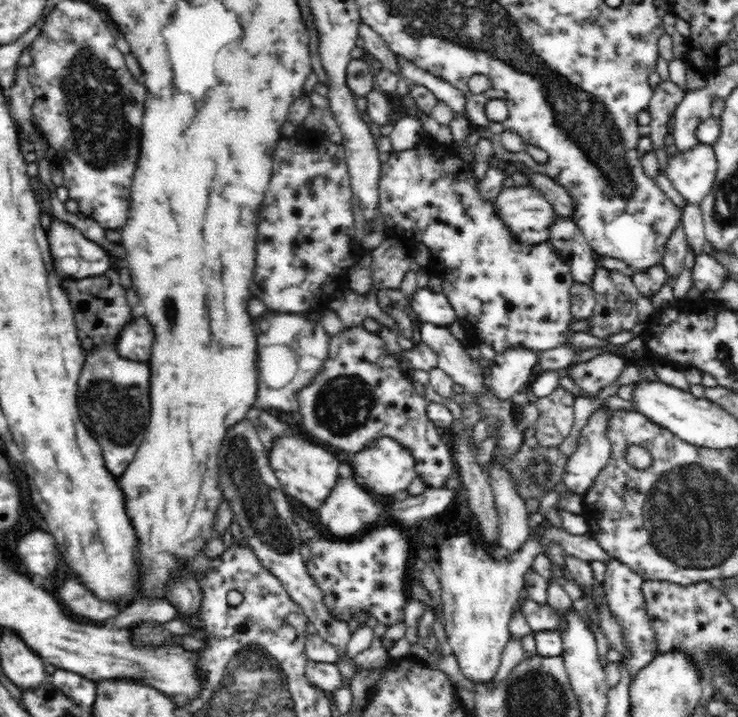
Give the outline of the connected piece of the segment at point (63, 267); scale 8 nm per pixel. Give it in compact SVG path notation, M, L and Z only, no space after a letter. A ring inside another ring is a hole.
M53 217L51 225L47 229L47 239L50 245L53 265L58 271L60 278L76 277L84 279L87 277L100 276L108 269L114 266L112 255L104 250L103 247L90 241L78 229L74 228L70 223Z

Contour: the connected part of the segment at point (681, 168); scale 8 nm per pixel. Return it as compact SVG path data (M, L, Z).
M698 143L694 148L668 155L663 171L688 203L699 205L711 192L716 169L712 145Z

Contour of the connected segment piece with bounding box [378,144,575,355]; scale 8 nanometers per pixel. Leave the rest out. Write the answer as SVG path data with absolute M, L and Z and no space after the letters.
M416 144L410 150L392 151L389 157L382 163L381 176L378 186L378 196L380 211L389 227L393 227L397 232L398 238L403 242L409 243L412 240L425 244L430 250L431 259L428 264L428 272L442 281L442 293L448 298L450 305L456 312L457 321L468 322L470 327L468 332L478 336L480 342L490 344L497 354L503 355L506 351L512 349L526 349L538 353L549 349L556 349L568 342L568 326L573 322L571 306L571 288L575 284L574 277L568 264L566 264L559 254L554 250L553 244L546 240L540 243L519 242L515 234L507 229L506 222L499 217L498 208L494 205L494 200L483 200L480 196L479 182L472 177L472 170L469 164L464 162L450 146L442 144Z

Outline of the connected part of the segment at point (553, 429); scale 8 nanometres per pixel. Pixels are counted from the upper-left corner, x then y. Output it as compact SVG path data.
M563 387L538 398L539 416L534 428L539 444L546 448L560 446L569 436L574 423L574 400L575 396Z

